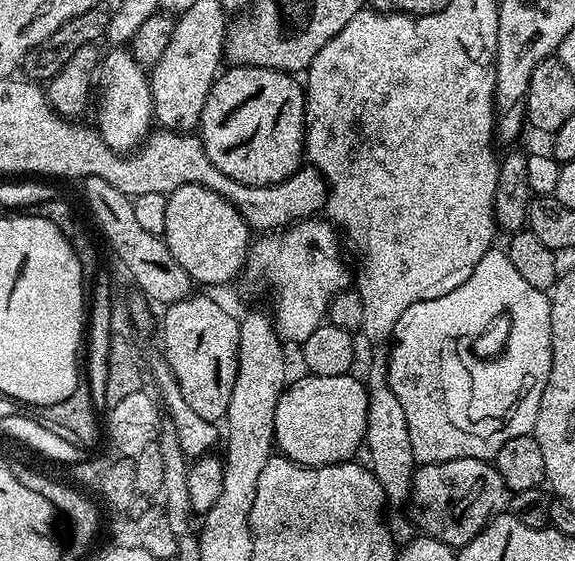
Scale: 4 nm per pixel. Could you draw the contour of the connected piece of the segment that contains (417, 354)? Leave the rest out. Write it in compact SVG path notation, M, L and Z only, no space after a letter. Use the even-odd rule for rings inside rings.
M494 248L494 249L491 249L491 250L488 250L488 251L487 251L487 252L486 252L486 254L485 254L485 255L484 255L484 256L483 256L483 260L479 260L479 264L475 264L475 272L471 272L471 276L470 276L470 277L469 277L469 279L467 279L467 280L466 280L466 282L464 282L464 283L463 283L463 284L459 284L459 288L455 288L455 289L454 289L454 290L446 290L446 291L444 291L444 292L441 292L441 293L438 293L438 294L437 294L437 295L436 295L436 296L430 296L430 297L429 297L429 298L428 298L428 299L427 299L427 300L423 300L423 301L422 301L422 302L416 302L416 303L415 303L415 304L411 304L411 308L407 308L407 312L403 312L403 316L399 316L399 320L398 320L398 321L397 321L397 323L396 323L396 324L395 324L395 328L394 328L394 329L393 329L393 336L392 336L392 339L391 339L391 347L392 347L392 346L393 346L393 351L391 351L391 352L390 352L390 351L388 351L388 354L387 354L387 361L388 361L388 364L389 364L389 387L390 387L390 388L391 388L391 392L395 392L395 396L399 396L399 404L403 404L403 412L407 412L407 432L411 432L411 448L412 448L412 449L413 449L413 456L414 456L414 459L416 459L416 461L417 461L417 462L418 462L418 463L421 463L421 464L424 464L424 463L427 463L427 462L446 462L446 461L447 461L447 460L455 460L455 459L456 459L456 458L483 458L483 459L486 459L486 460L493 460L493 459L496 459L496 457L497 457L497 453L498 453L498 452L499 452L499 448L500 448L500 447L501 447L501 446L502 446L502 445L503 445L503 443L504 443L504 442L506 442L506 441L507 441L507 440L511 440L511 439L512 439L512 438L514 438L514 437L515 437L515 436L523 436L523 435L524 435L524 434L532 434L532 433L533 433L533 425L534 425L534 424L535 424L535 420L536 420L536 419L537 419L537 413L538 413L538 412L539 412L539 400L543 400L543 388L547 388L547 380L548 380L548 379L549 379L549 373L550 373L550 372L551 372L551 360L552 360L552 359L553 359L553 349L552 349L552 348L551 348L551 304L550 304L550 303L549 303L549 300L550 300L550 295L549 295L549 294L548 294L548 293L546 293L546 291L543 291L543 290L540 290L540 289L539 289L539 288L535 288L535 287L533 287L533 286L532 286L532 285L531 285L531 284L527 284L527 280L523 280L523 276L519 276L519 271L518 271L518 270L516 270L516 269L515 269L515 264L511 264L511 260L510 260L510 259L509 259L509 256L508 256L508 253L506 253L506 251L505 251L505 250L504 250L504 249L501 249L501 250L500 250L500 248ZM509 310L511 310L511 316L513 316L513 334L511 334L511 344L509 344L509 350L507 350L507 354L505 354L505 356L503 356L503 358L505 358L505 360L499 360L499 362L489 362L489 364L485 364L485 362L477 362L477 360L475 360L475 358L471 358L471 356L467 356L467 344L469 344L469 342L479 342L479 340L481 340L481 344L483 344L483 338L481 338L481 330L489 330L489 318L509 318ZM515 360L517 360L517 378L521 378L521 380L517 380L517 382L509 382L509 380L505 380L505 386L507 386L507 390L501 390L501 392L495 392L495 398L473 398L473 384L469 384L469 380L471 380L471 378L473 378L473 372L477 372L477 376L479 376L479 380L481 380L481 378L483 378L483 376L485 376L485 380L487 380L487 378L489 378L489 380L491 380L491 376L493 376L493 370L499 370L499 366L501 366L501 370L505 370L505 372L507 372L507 370L509 370L509 372L511 372L511 370L513 370L513 372L515 372Z

